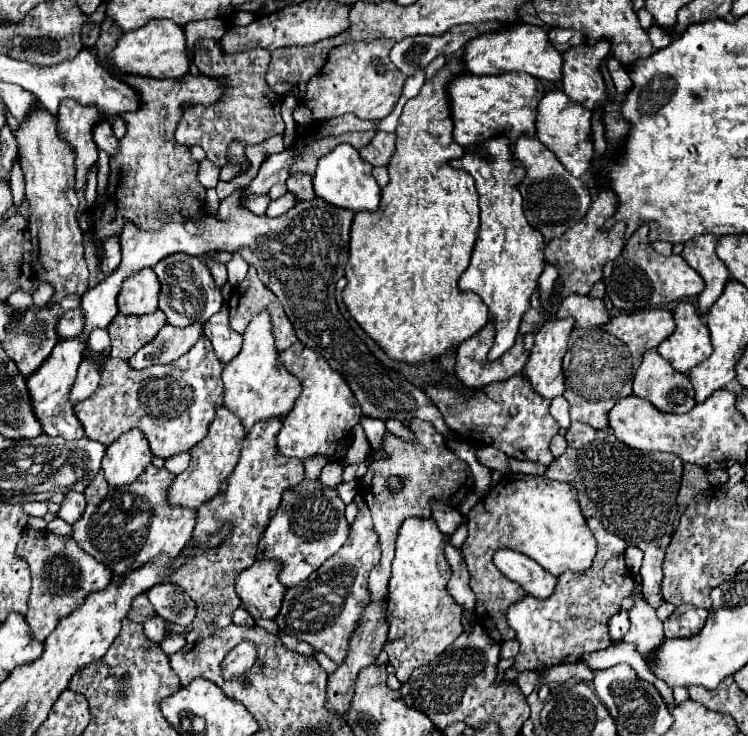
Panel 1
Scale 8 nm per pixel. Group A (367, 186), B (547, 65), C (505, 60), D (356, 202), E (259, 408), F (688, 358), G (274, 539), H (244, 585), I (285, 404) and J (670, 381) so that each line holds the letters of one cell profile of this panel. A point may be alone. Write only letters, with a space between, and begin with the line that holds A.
A D
B C
E I
F
G
H
J

